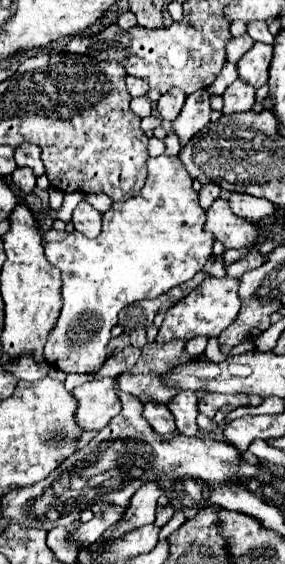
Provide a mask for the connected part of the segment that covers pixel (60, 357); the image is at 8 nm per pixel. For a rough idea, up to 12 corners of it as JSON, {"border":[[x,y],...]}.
{"border":[[149,158],[95,240],[45,244],[63,310],[45,360],[93,374],[119,312],[211,256],[193,180]]}

